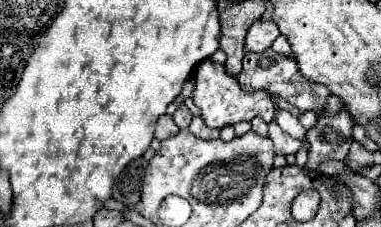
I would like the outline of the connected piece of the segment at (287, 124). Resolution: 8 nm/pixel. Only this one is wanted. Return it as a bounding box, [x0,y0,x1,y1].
[275,110,309,150]

